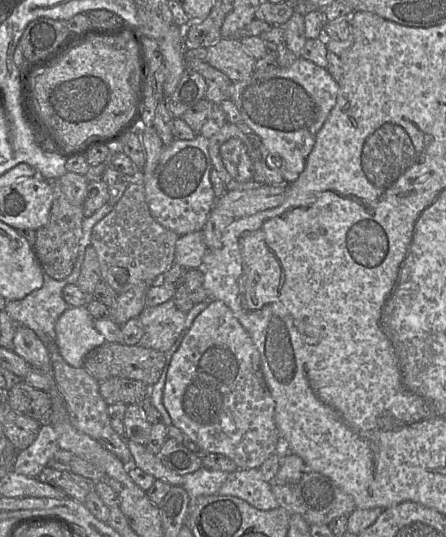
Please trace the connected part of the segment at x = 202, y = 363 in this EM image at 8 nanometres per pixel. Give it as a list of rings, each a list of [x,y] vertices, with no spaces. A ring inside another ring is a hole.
[[[210,299],[209,305],[193,321],[179,348],[171,358],[163,390],[163,405],[172,424],[184,432],[193,442],[208,453],[219,453],[233,460],[238,469],[260,468],[263,462],[273,453],[279,443],[279,430],[274,419],[275,401],[270,393],[261,368],[261,358],[251,336],[242,326],[232,310],[221,300]]]

